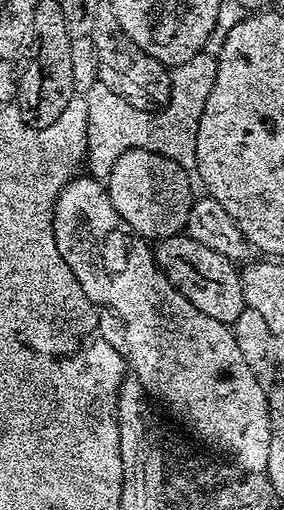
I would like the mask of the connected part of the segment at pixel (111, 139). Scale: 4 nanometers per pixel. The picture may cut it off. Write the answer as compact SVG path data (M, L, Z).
M204 50L193 54L189 62L176 64L170 69L171 97L169 102L158 110L138 108L130 104L121 94L109 90L109 86L96 82L86 89L88 102L88 146L85 168L96 180L106 181L113 170L117 158L133 148L141 148L161 154L177 162L185 170L191 183L192 193L196 197L207 195L205 178L197 166L197 126L201 122L201 113L205 111L205 102L213 91L213 82L217 82L219 61L212 53Z

